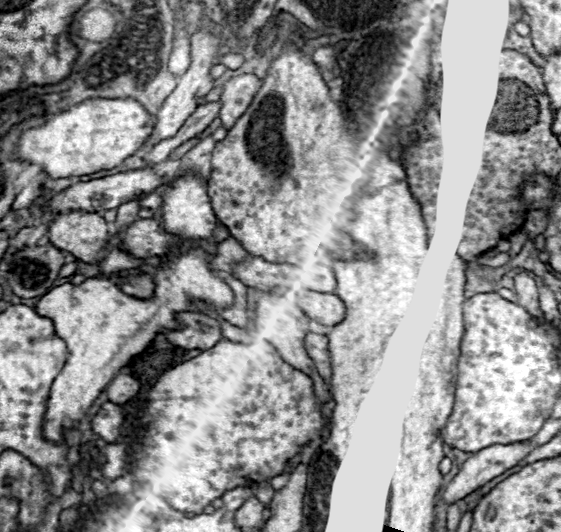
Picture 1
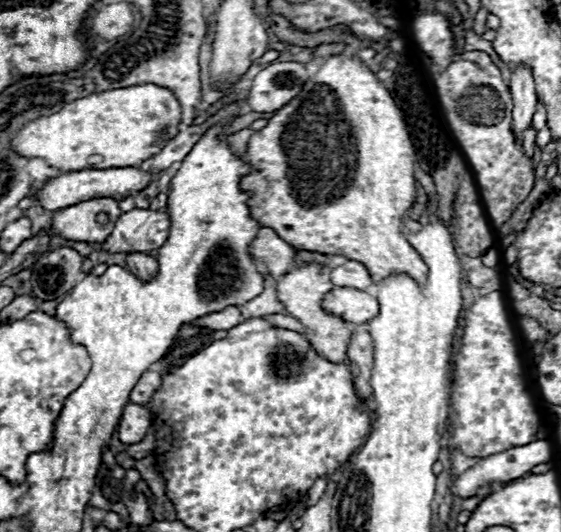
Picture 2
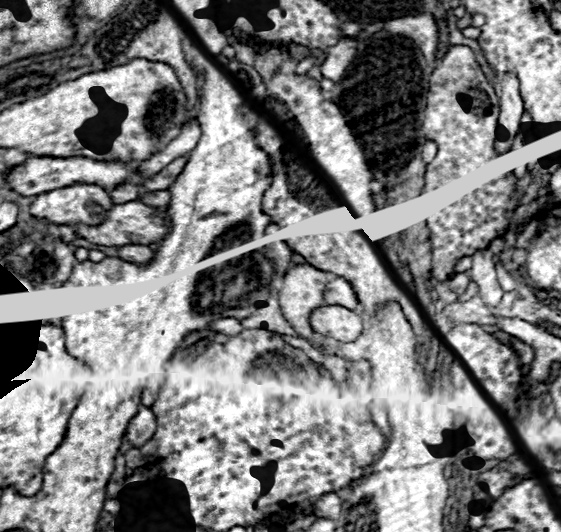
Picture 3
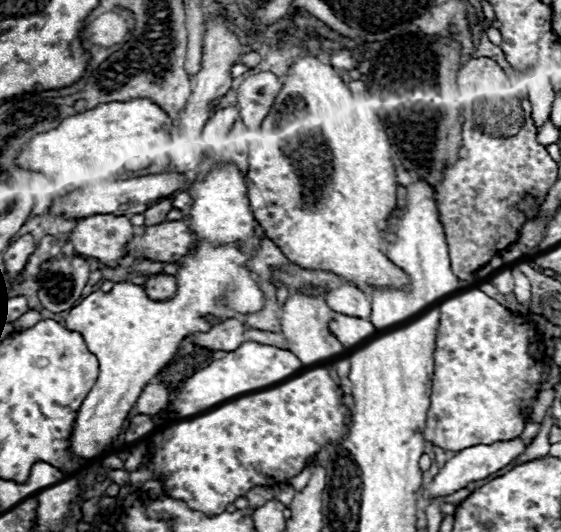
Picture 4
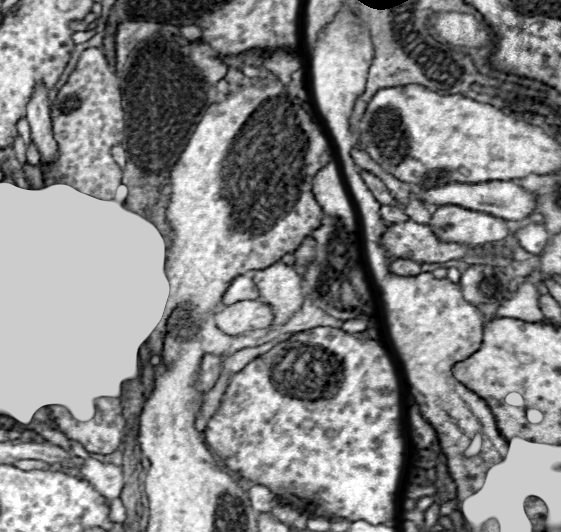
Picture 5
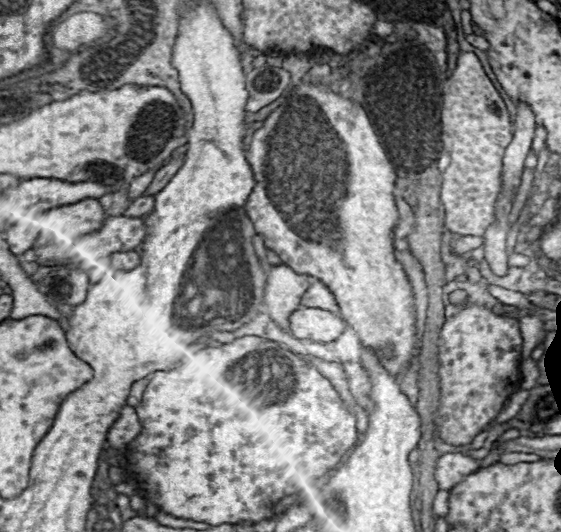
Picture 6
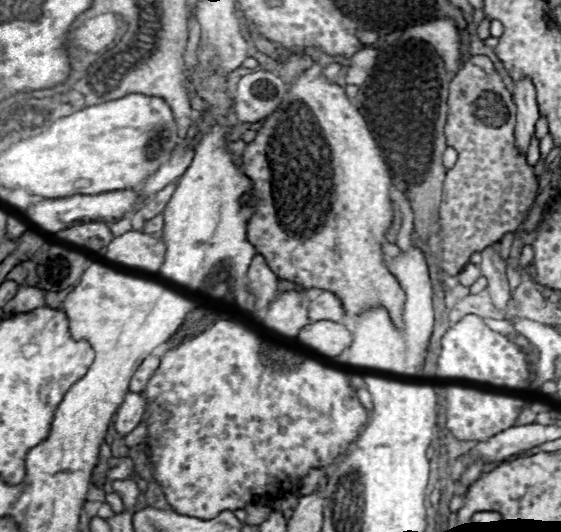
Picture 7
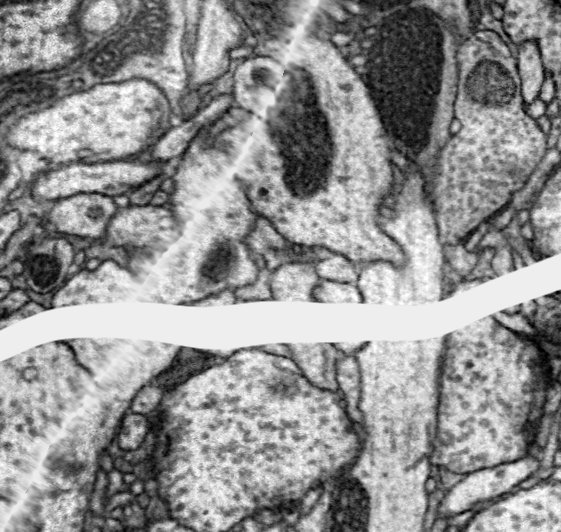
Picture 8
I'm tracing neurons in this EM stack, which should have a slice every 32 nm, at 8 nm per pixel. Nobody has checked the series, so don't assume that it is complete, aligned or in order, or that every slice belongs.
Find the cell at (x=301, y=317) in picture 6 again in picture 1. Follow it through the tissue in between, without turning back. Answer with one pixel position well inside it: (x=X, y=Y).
(x=327, y=309)

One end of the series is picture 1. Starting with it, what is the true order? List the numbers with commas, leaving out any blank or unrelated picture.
1, 4, 8, 2, 7, 3, 5, 6

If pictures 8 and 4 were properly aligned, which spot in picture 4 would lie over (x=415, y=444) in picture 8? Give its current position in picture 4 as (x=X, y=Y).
(x=408, y=419)

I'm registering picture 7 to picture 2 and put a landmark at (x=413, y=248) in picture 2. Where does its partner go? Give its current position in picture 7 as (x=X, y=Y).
(x=387, y=271)

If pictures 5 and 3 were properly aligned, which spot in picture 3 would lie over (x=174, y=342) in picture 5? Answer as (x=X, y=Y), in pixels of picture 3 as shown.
(x=400, y=350)

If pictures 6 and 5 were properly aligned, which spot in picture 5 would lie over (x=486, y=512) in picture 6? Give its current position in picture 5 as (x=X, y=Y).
(x=70, y=519)

